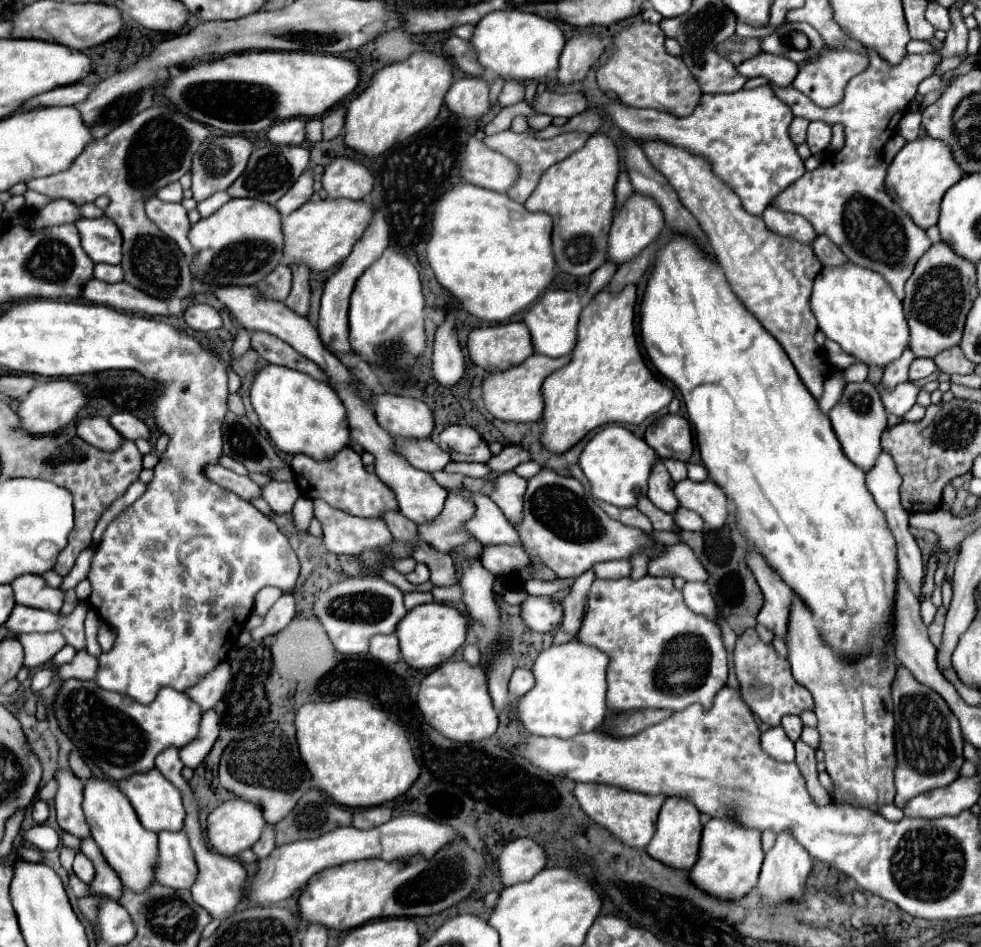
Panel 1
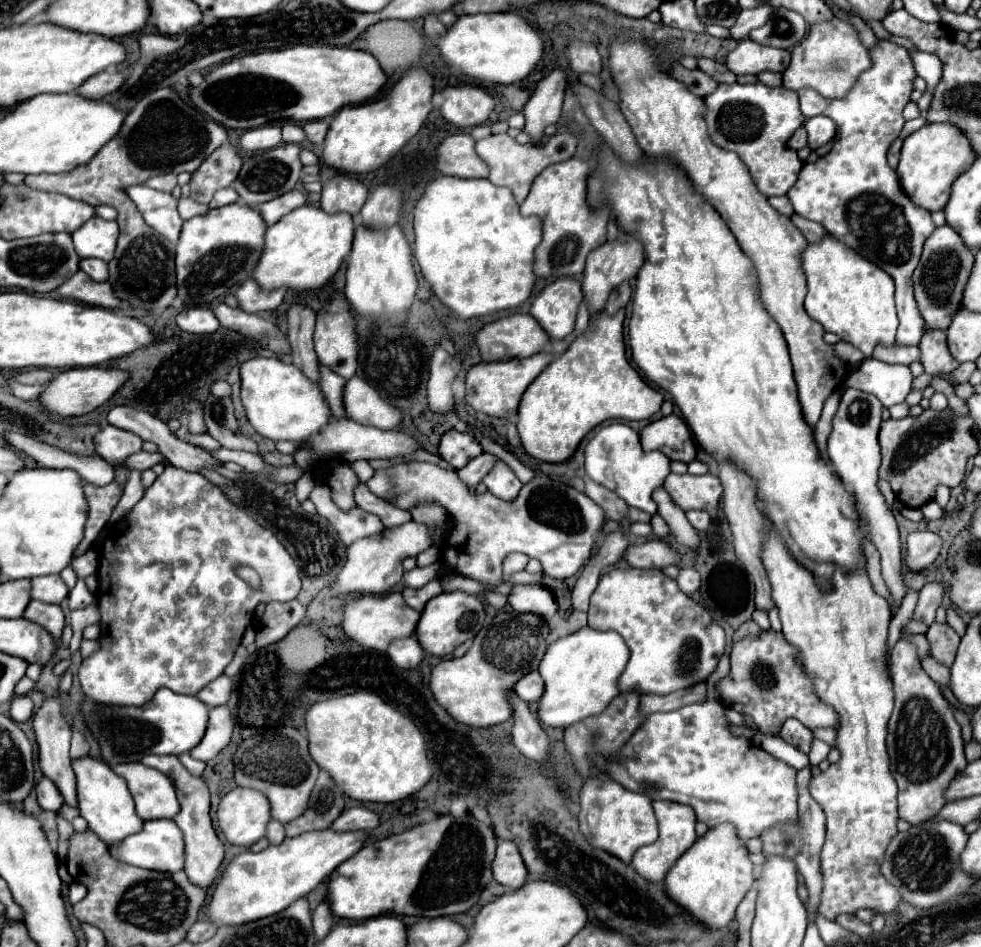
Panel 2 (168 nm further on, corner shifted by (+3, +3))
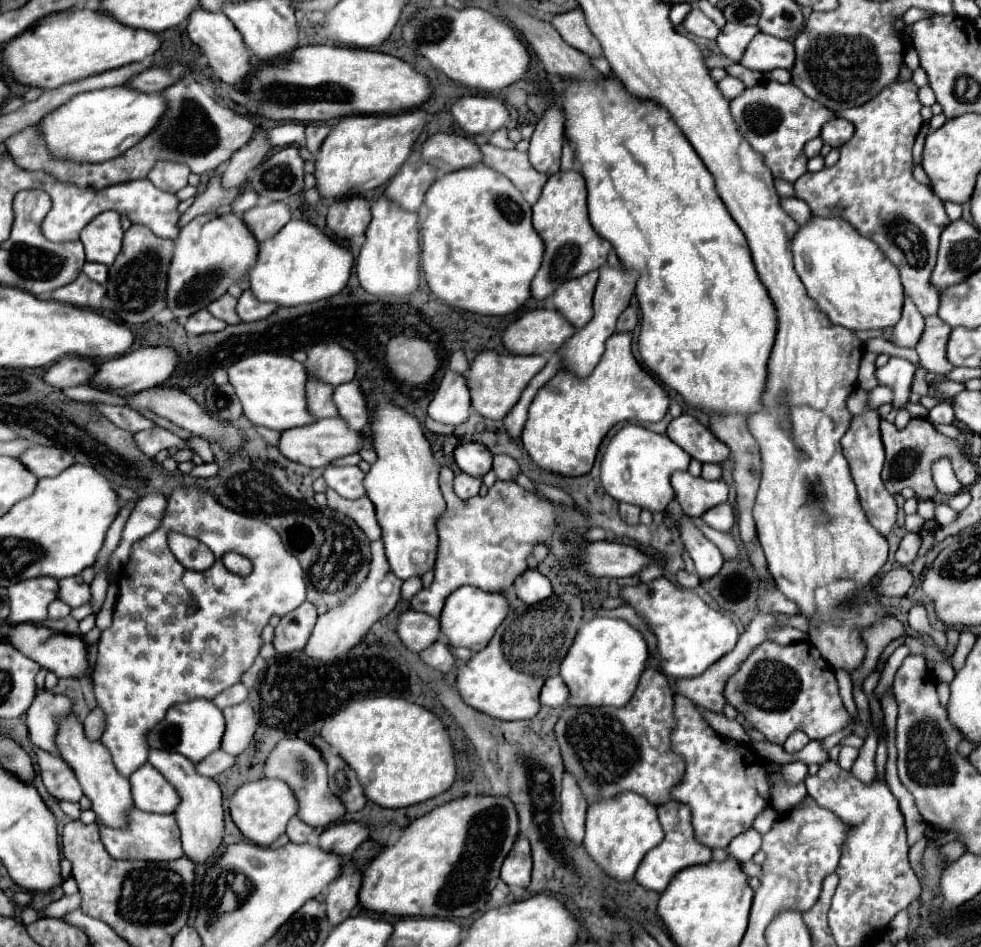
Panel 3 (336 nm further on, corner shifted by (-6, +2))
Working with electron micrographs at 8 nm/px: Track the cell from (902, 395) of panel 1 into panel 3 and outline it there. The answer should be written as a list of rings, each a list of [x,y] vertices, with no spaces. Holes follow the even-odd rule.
[[[890,357],[890,361],[884,367],[876,369],[878,383],[884,387],[890,387],[894,393],[892,405],[894,409],[900,409],[908,403],[912,393],[912,379],[914,379],[916,367],[908,359]]]

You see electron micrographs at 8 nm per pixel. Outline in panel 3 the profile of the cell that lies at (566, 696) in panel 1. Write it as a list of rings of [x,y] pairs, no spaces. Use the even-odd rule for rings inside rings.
[[[596,617],[584,623],[574,637],[570,653],[566,653],[560,665],[560,677],[570,689],[570,701],[566,705],[578,707],[622,707],[626,705],[638,685],[640,673],[648,659],[648,647],[642,635],[622,619]]]

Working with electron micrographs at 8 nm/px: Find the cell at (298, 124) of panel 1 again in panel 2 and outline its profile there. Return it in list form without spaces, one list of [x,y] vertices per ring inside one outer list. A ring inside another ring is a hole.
[[[265,124],[265,126],[259,126],[259,128],[245,130],[243,136],[239,138],[239,148],[245,154],[265,152],[265,150],[271,150],[279,144],[281,144],[281,128],[273,126],[273,124]]]

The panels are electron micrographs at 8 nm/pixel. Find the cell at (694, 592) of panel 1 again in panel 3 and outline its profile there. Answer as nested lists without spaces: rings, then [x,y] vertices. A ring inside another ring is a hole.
[[[680,571],[678,575],[676,575],[676,579],[678,579],[678,583],[682,585],[682,587],[698,587],[700,585],[700,579],[698,579],[698,575],[696,573],[688,573],[688,571]]]

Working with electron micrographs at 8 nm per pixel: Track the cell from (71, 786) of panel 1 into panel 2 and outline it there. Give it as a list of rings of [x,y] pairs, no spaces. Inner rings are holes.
[[[59,694],[49,696],[43,700],[41,708],[33,714],[33,732],[39,744],[39,768],[45,776],[49,776],[57,788],[61,790],[65,804],[77,806],[77,794],[75,794],[75,772],[71,768],[71,756],[69,756],[69,740],[71,740],[71,724],[65,720],[63,704]]]

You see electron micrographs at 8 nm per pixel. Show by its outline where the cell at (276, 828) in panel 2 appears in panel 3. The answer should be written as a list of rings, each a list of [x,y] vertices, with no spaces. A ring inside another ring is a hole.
[[[292,817],[292,819],[288,821],[288,827],[286,827],[286,835],[288,835],[288,839],[290,839],[292,843],[306,843],[306,841],[310,841],[312,831],[314,831],[314,829],[312,829],[310,825],[302,823],[298,817]]]

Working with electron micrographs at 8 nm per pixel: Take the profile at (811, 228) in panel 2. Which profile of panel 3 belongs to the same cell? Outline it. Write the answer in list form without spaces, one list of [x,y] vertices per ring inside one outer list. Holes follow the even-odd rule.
[[[796,197],[790,199],[782,199],[782,209],[798,223],[798,225],[806,225],[812,219],[812,211],[808,209],[808,205]]]

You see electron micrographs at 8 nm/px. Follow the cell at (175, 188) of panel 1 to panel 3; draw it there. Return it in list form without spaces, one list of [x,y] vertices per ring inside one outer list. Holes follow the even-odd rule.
[[[160,161],[148,173],[148,179],[158,189],[162,189],[162,191],[178,193],[182,187],[188,185],[188,175],[190,175],[190,169],[186,165],[182,165],[182,163],[170,163],[170,161]]]

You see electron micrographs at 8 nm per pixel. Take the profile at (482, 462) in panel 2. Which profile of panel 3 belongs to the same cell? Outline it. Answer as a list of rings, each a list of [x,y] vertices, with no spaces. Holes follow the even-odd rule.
[[[460,473],[454,479],[454,491],[456,491],[456,495],[460,499],[468,499],[468,497],[478,495],[480,487],[482,487],[482,479],[480,477],[468,477],[466,473]]]

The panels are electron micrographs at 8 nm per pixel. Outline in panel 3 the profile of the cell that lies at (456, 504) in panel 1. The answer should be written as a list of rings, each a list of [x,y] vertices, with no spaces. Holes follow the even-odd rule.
[[[374,541],[370,545],[372,549],[372,561],[370,561],[370,573],[366,577],[366,581],[354,591],[354,595],[346,597],[342,603],[338,603],[334,609],[326,611],[324,615],[318,617],[318,623],[308,639],[308,645],[304,647],[304,653],[312,659],[330,659],[334,661],[334,655],[338,657],[347,653],[362,637],[364,633],[370,629],[370,625],[382,617],[386,617],[396,603],[400,601],[400,587],[402,581],[390,573],[390,565],[386,561],[384,555],[384,545],[382,541]]]

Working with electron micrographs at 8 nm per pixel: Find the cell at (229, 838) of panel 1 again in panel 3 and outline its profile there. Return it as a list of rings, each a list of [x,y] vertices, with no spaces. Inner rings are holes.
[[[258,779],[258,781],[246,783],[230,799],[232,821],[248,841],[262,847],[268,847],[286,831],[286,823],[290,817],[296,815],[296,811],[298,807],[296,807],[294,793],[280,779]]]

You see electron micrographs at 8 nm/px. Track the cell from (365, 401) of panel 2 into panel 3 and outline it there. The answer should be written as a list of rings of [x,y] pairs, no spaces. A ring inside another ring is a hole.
[[[350,381],[342,383],[334,391],[334,403],[338,413],[352,429],[364,429],[370,423],[370,407],[366,403],[366,395],[360,389],[360,383]]]

